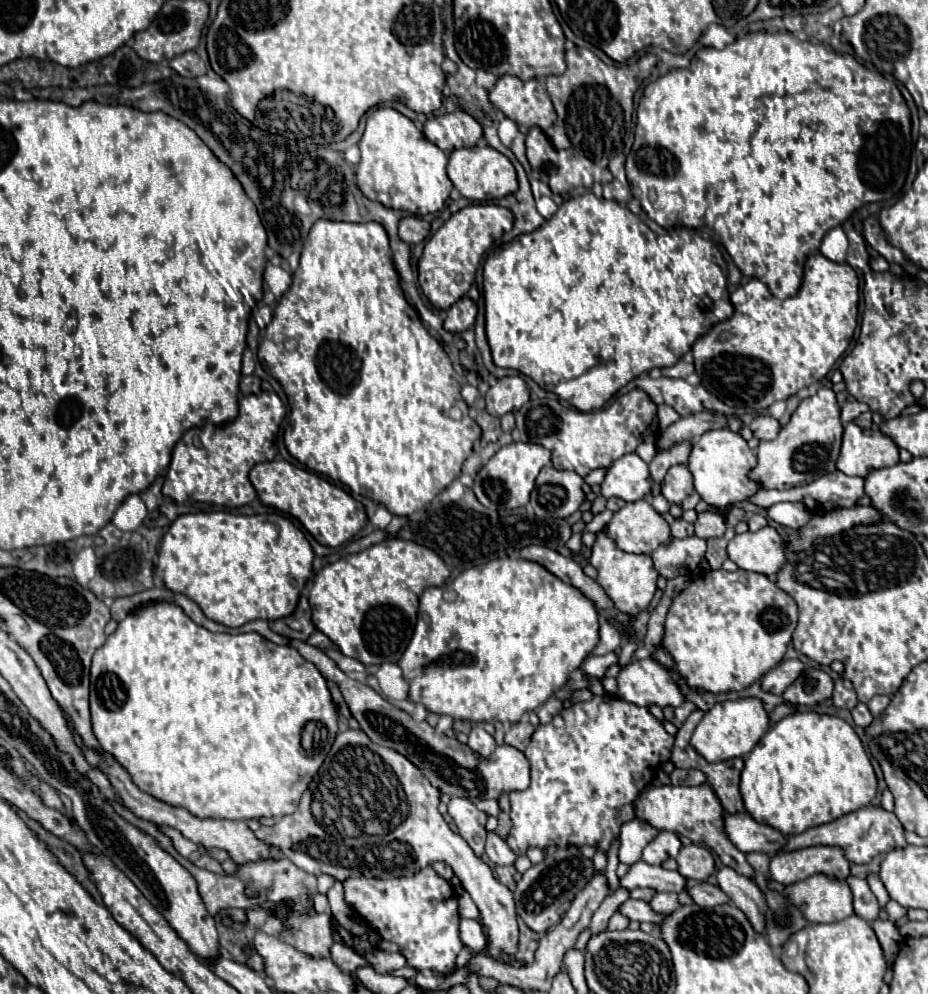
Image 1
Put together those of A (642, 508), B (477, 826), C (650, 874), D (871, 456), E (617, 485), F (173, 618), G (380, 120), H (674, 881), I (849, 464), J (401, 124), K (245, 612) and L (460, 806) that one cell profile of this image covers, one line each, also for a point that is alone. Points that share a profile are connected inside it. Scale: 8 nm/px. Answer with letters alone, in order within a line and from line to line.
A
B L
C H
D I
E
F
G J
K

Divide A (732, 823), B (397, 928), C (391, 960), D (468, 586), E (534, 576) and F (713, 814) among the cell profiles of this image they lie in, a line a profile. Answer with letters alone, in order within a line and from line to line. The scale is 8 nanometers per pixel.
A
B
C
D E
F

